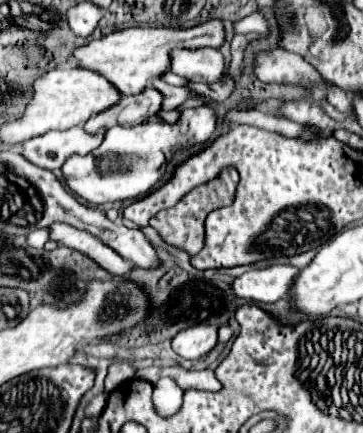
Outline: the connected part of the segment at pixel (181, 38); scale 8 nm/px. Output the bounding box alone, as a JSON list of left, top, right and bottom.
[71,20,225,94]

